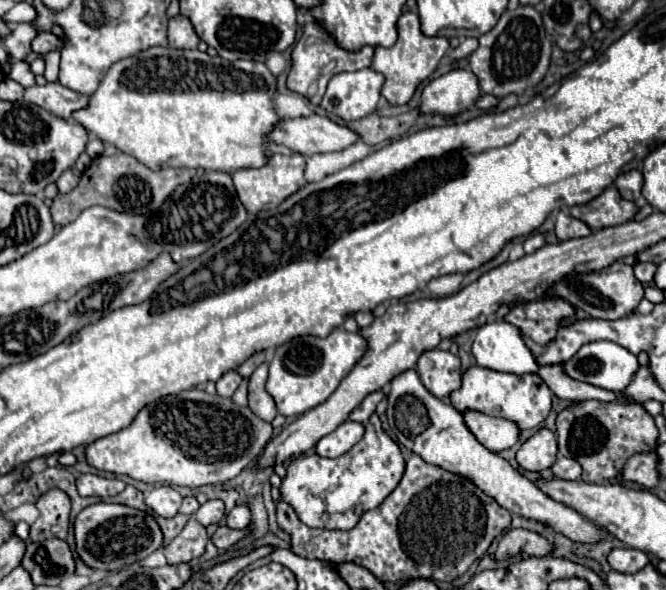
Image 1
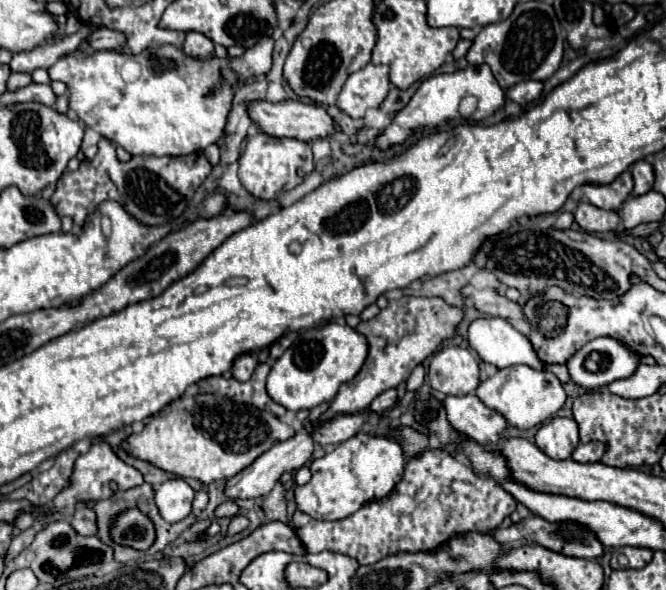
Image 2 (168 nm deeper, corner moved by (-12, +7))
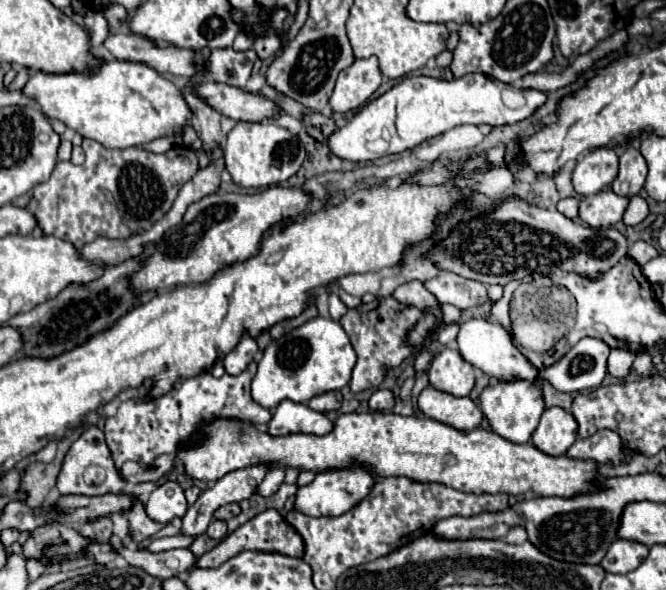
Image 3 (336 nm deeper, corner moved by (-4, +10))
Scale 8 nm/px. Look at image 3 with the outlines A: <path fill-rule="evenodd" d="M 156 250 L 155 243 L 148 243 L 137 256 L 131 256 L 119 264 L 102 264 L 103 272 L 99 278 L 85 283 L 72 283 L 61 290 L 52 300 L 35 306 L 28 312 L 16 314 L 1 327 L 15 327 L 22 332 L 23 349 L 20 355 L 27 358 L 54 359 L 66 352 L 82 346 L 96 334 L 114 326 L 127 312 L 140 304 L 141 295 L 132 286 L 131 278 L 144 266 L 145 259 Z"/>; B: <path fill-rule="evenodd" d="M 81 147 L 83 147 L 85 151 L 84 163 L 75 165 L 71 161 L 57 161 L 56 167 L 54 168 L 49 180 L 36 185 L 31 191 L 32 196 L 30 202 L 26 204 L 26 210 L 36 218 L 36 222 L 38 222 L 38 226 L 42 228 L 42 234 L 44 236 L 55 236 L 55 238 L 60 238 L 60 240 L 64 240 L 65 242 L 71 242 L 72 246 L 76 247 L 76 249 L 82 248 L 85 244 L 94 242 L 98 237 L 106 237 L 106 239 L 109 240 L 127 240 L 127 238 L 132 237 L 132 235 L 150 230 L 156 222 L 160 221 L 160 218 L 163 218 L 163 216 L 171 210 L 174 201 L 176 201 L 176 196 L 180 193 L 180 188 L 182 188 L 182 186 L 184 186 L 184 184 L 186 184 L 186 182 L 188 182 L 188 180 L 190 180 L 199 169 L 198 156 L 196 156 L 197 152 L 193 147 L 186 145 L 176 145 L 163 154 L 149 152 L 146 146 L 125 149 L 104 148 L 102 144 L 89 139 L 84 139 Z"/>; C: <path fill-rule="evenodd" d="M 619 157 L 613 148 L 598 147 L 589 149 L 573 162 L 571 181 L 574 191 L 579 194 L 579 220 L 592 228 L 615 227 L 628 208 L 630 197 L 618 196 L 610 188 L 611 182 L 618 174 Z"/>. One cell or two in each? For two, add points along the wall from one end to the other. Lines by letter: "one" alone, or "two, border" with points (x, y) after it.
A: one
B: one
C: two, border (609, 187), (594, 193), (580, 197)

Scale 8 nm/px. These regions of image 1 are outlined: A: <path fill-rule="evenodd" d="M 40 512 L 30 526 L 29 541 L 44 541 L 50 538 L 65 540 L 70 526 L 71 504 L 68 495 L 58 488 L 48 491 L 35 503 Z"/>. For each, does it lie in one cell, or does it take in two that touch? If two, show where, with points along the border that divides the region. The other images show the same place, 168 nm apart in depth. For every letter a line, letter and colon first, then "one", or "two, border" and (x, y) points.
A: one

